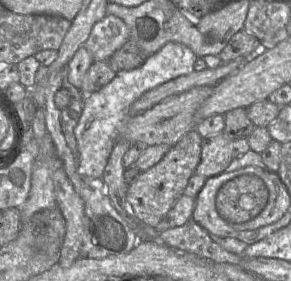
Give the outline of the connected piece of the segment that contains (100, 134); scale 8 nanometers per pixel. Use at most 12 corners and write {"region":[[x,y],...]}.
{"region":[[169,42],[141,66],[84,95],[74,129],[78,172],[102,178],[129,108],[194,71],[197,55]]}

